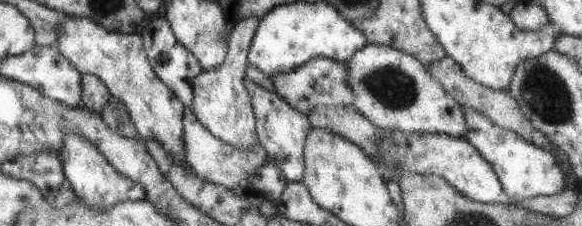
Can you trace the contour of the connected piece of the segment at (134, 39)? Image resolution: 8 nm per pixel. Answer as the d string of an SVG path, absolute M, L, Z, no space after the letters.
M66 17L59 27L58 51L82 74L96 75L108 88L112 98L127 107L138 139L159 141L176 165L186 165L187 157L183 140L185 105L178 96L155 74L147 58L143 39L136 33L123 34L108 31L90 19Z

